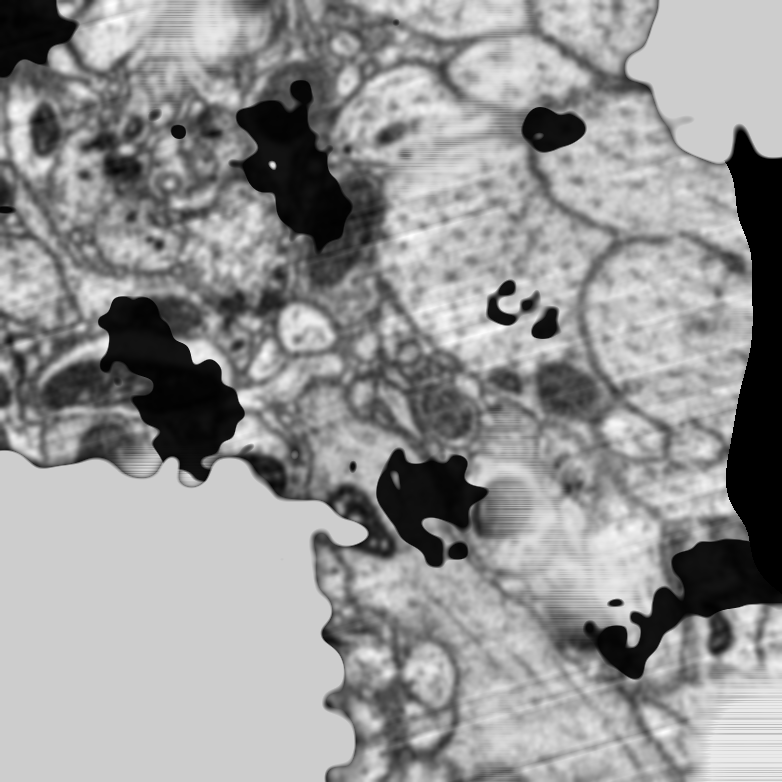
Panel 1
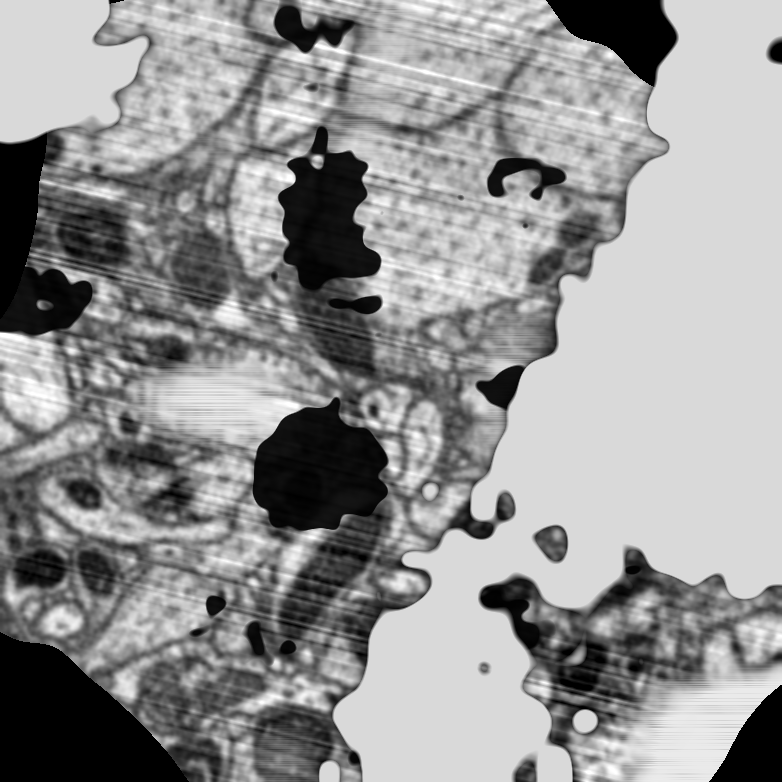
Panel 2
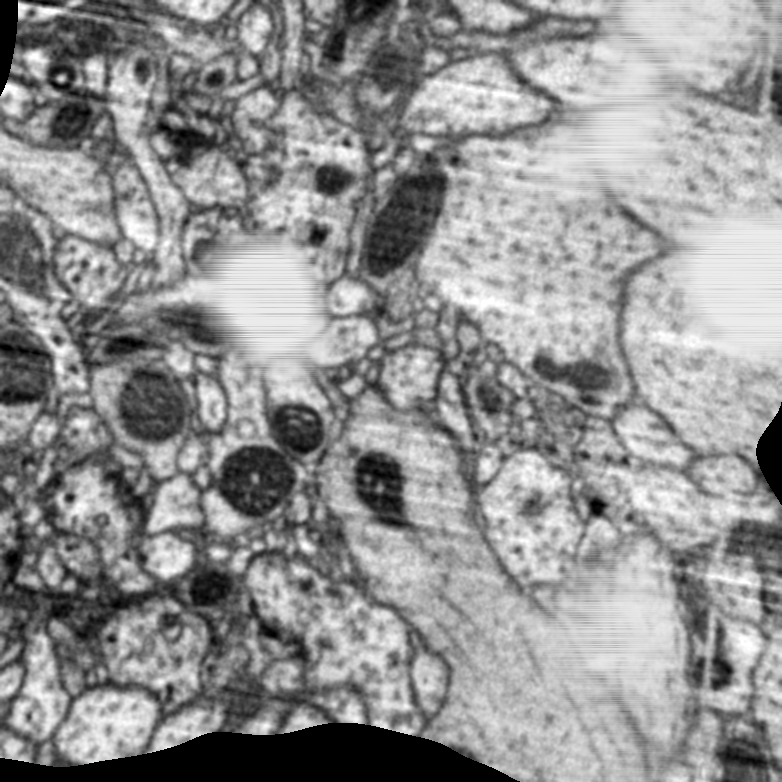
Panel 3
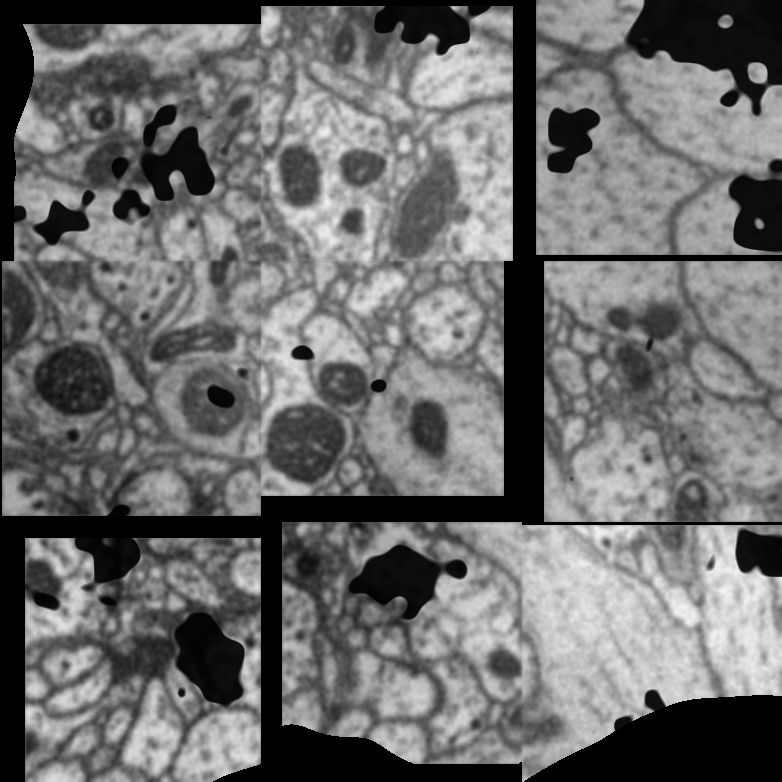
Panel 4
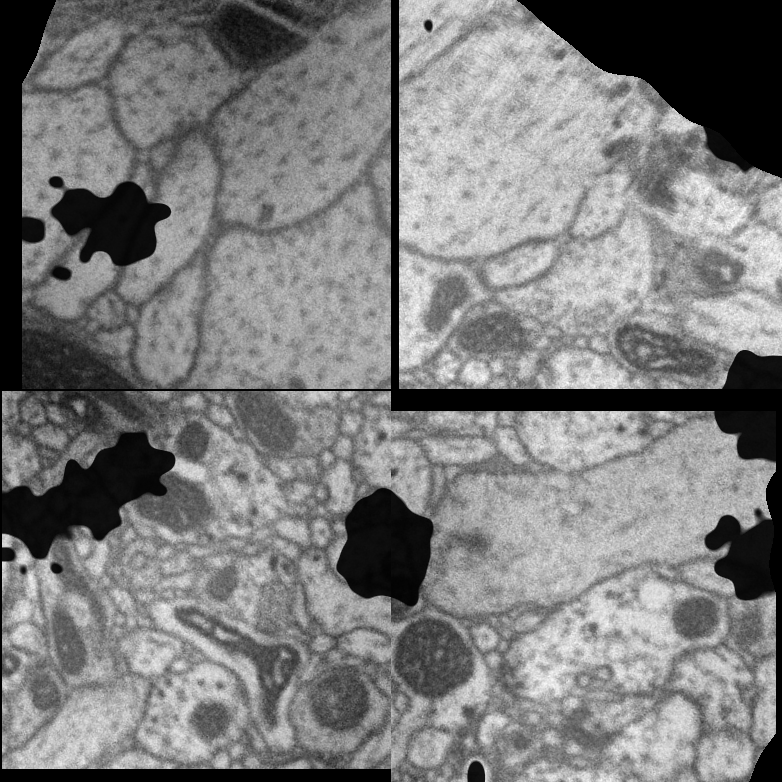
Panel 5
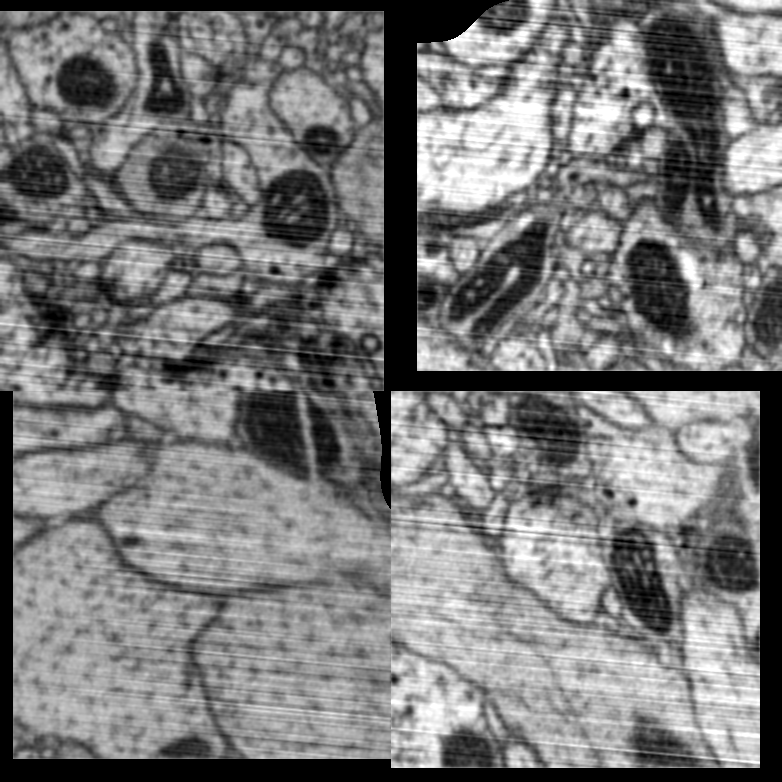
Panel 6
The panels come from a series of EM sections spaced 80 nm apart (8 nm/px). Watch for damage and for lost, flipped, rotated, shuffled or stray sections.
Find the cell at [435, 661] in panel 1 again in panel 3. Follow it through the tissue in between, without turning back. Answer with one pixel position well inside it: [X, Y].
[429, 676]

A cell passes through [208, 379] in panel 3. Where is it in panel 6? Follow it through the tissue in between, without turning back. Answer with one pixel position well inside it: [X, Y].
[239, 173]

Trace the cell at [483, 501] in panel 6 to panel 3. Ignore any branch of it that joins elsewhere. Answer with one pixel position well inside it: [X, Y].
[450, 403]

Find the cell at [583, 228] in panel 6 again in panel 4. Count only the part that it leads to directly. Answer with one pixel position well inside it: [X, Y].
[263, 114]

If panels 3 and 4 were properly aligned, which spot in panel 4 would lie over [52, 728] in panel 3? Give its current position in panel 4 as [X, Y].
[176, 752]

